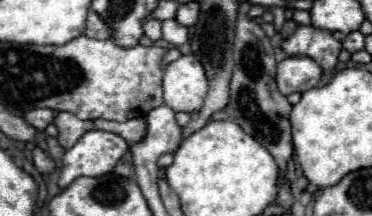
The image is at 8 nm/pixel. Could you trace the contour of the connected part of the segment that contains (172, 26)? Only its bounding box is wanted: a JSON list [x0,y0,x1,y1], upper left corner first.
[162,19,188,47]

